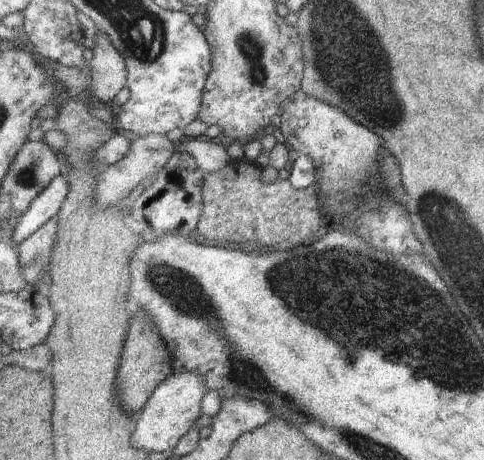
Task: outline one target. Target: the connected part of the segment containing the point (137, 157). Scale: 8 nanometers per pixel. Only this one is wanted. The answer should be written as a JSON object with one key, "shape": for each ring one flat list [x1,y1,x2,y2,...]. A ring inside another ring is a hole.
{"shape":[[152,133,143,137,135,136,132,139,130,152,120,161,105,168,104,176,101,178,97,197,99,203,104,206,112,206,120,199,128,196,132,188,142,184,147,176,160,172,168,161,176,154,177,143,172,142,166,135]]}

